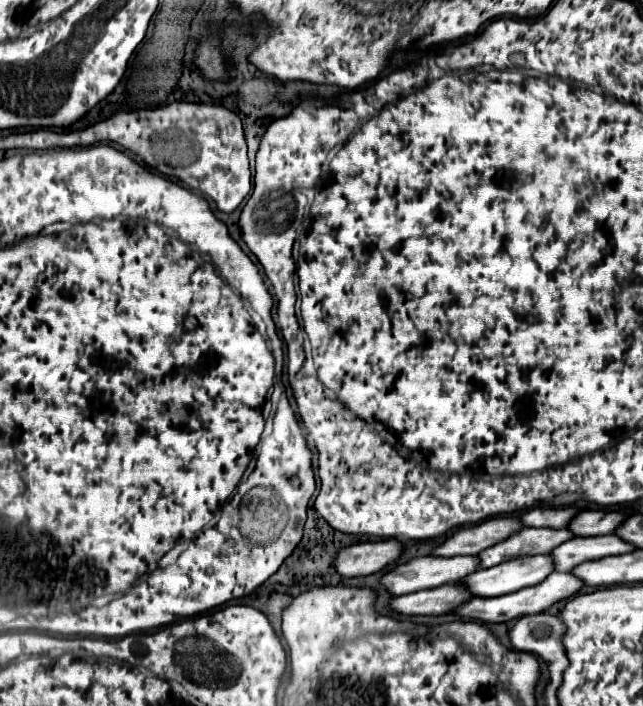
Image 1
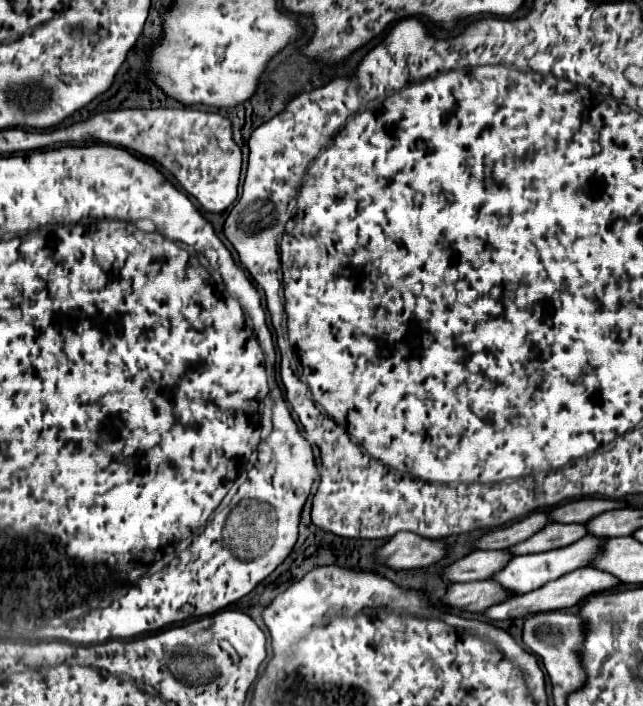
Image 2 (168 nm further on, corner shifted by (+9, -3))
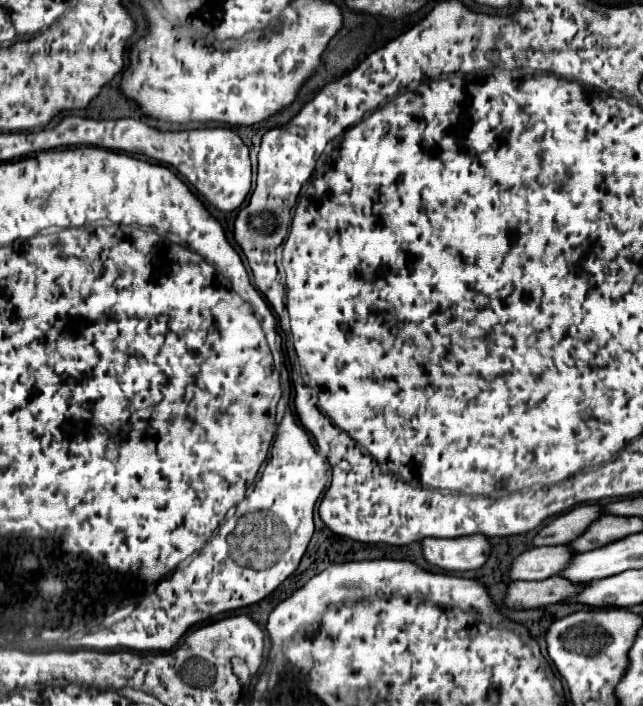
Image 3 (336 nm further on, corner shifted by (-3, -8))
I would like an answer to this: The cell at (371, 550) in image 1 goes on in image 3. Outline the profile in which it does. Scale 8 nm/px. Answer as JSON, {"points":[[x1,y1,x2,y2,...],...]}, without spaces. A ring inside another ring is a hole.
{"points":[[460,537,460,539,422,539,424,559,442,571,468,571,478,569,490,555,486,537]]}

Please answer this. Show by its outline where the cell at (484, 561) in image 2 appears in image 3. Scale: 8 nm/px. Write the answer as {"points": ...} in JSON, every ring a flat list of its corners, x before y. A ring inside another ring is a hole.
{"points":[[566,545,560,547,534,547,518,555,508,567,508,577,512,581,540,581,556,575,560,565,568,565,572,553]]}

